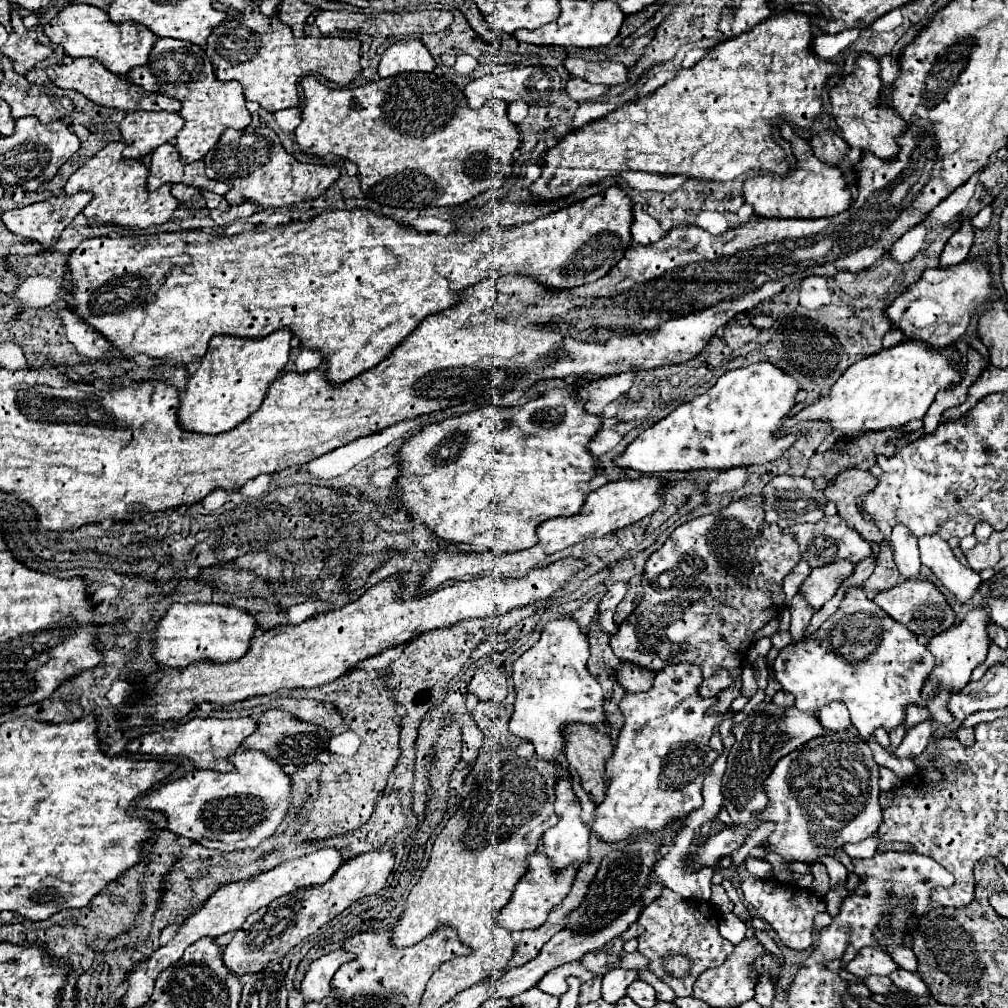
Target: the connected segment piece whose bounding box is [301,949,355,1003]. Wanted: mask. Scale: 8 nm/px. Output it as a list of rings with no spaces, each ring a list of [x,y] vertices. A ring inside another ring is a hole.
[[[337,949],[333,953],[327,953],[319,959],[315,959],[309,965],[309,971],[301,983],[301,993],[305,997],[305,1001],[323,1001],[325,997],[331,995],[331,979],[335,975],[335,971],[343,965],[355,959],[353,953],[345,951],[345,949]]]

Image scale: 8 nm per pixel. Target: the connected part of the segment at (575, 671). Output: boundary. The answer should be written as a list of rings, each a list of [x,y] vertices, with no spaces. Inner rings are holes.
[[[557,619],[545,625],[545,631],[541,633],[541,639],[529,649],[525,651],[513,665],[513,683],[515,683],[515,709],[513,715],[509,719],[509,731],[529,743],[535,745],[535,755],[539,759],[545,759],[549,763],[553,763],[555,767],[567,769],[561,763],[561,755],[565,749],[565,729],[567,725],[573,723],[587,723],[587,725],[603,725],[607,721],[607,713],[603,709],[605,697],[601,691],[599,681],[589,673],[587,669],[587,661],[589,661],[589,641],[587,635],[579,629],[579,625],[569,619]]]

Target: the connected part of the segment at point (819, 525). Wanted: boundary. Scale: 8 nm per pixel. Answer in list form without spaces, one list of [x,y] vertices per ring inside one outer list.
[[[839,515],[823,517],[817,523],[811,523],[811,525],[793,525],[793,527],[787,529],[787,533],[793,533],[797,537],[801,559],[805,559],[811,569],[823,567],[827,563],[837,563],[841,559],[847,559],[853,565],[857,565],[859,561],[867,559],[873,553],[871,545],[855,529],[849,529],[847,523]]]

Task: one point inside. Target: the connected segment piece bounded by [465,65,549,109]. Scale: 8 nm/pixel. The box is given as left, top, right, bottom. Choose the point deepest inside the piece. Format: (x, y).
(497, 86)

